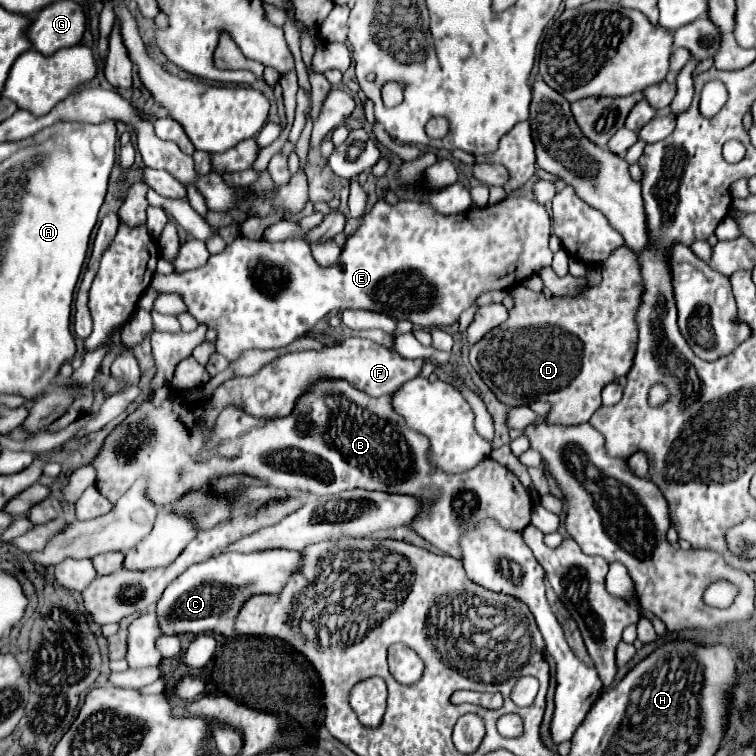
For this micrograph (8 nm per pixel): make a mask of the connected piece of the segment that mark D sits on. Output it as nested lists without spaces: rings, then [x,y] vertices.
[[[616,248],[602,262],[600,284],[584,288],[578,296],[546,298],[542,292],[532,292],[524,286],[518,286],[514,290],[514,308],[510,310],[508,320],[484,334],[482,340],[470,348],[470,364],[490,386],[490,390],[498,396],[498,400],[502,400],[510,408],[542,400],[550,404],[550,412],[546,416],[548,424],[586,424],[594,410],[602,404],[602,388],[612,380],[626,376],[634,364],[638,344],[636,314],[642,306],[642,294],[644,280],[640,262],[630,248]]]

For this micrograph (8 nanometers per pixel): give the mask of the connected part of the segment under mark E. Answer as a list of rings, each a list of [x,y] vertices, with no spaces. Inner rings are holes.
[[[504,198],[494,206],[448,216],[436,212],[430,204],[400,200],[396,206],[390,206],[380,200],[364,214],[360,228],[348,238],[340,262],[332,268],[318,266],[304,240],[270,242],[238,236],[224,252],[210,256],[202,268],[168,276],[156,272],[150,286],[158,294],[180,294],[188,312],[200,324],[216,330],[216,352],[228,360],[238,360],[248,350],[286,348],[296,338],[306,336],[328,312],[344,308],[372,308],[396,320],[406,318],[418,326],[450,326],[474,304],[480,292],[512,288],[542,266],[550,266],[552,252],[548,250],[548,238],[550,216],[542,204],[530,198]]]

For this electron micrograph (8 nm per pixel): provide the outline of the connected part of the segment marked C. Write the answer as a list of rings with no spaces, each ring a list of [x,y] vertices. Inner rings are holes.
[[[270,548],[258,552],[226,552],[200,564],[192,564],[182,572],[160,598],[156,612],[160,626],[168,634],[200,634],[200,632],[222,632],[232,630],[242,606],[256,594],[282,594],[286,584],[296,572],[302,572],[302,556],[298,550]]]

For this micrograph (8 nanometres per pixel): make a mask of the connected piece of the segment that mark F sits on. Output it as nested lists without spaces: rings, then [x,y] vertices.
[[[348,338],[340,346],[324,346],[322,350],[308,350],[308,352],[294,352],[284,354],[266,364],[260,372],[252,376],[232,378],[218,386],[218,390],[212,394],[206,406],[204,414],[204,428],[212,430],[216,426],[218,414],[226,406],[240,408],[248,416],[260,416],[260,418],[284,418],[290,416],[296,408],[296,402],[320,380],[348,380],[358,390],[368,392],[370,396],[384,396],[392,394],[396,388],[400,388],[404,382],[420,376],[422,366],[426,360],[406,360],[398,352],[380,346],[372,340],[362,338]]]

